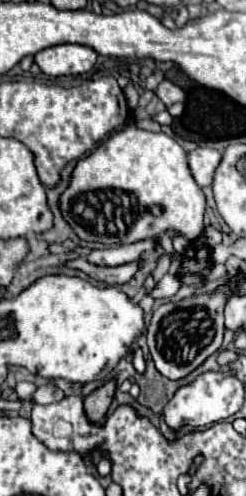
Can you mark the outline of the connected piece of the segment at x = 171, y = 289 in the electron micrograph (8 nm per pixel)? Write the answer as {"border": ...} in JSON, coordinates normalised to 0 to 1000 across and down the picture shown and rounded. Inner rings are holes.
{"border":[[[667,554],[650,571],[634,571],[626,587],[618,587],[618,599],[634,603],[659,603],[659,599],[699,599],[715,587],[732,583],[732,571],[724,571],[724,558],[715,554]]]}

